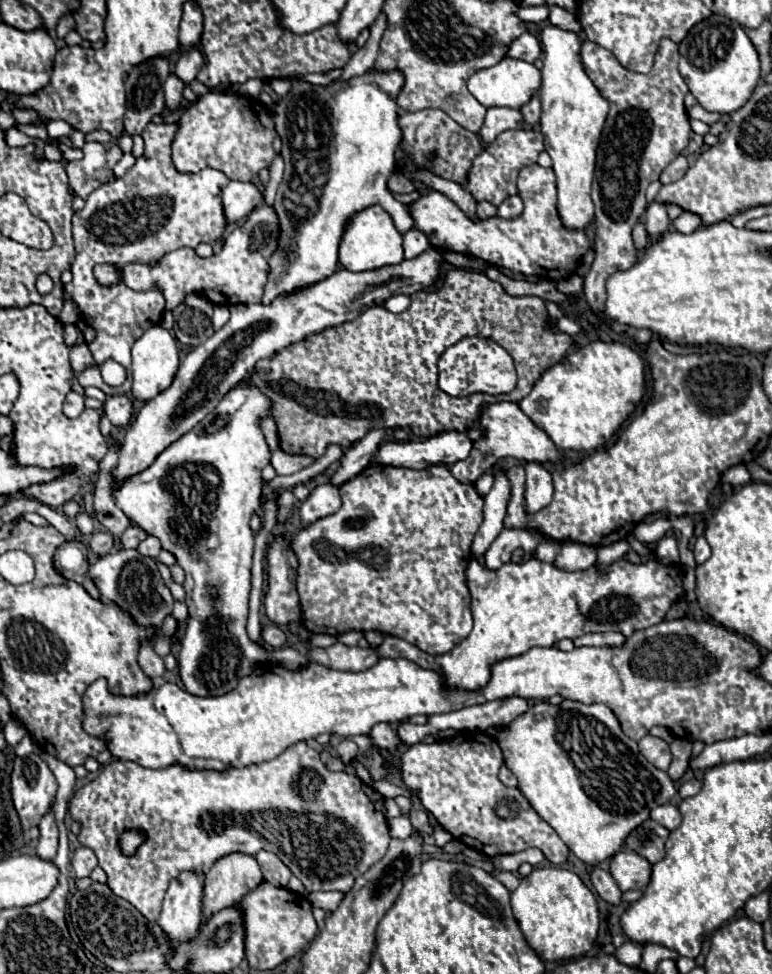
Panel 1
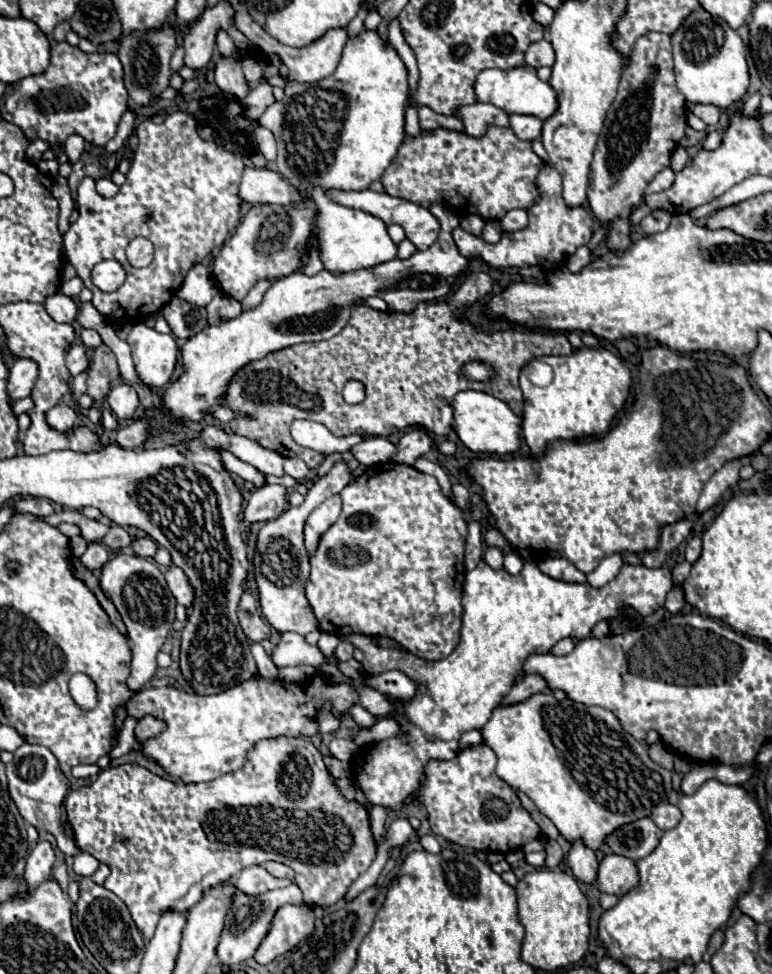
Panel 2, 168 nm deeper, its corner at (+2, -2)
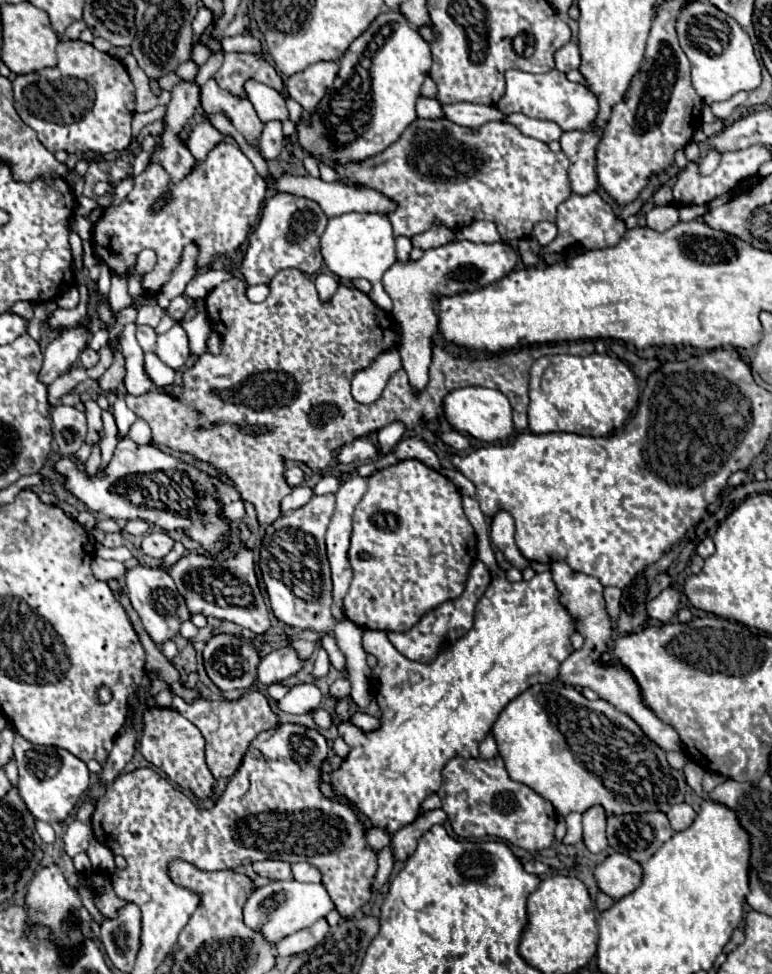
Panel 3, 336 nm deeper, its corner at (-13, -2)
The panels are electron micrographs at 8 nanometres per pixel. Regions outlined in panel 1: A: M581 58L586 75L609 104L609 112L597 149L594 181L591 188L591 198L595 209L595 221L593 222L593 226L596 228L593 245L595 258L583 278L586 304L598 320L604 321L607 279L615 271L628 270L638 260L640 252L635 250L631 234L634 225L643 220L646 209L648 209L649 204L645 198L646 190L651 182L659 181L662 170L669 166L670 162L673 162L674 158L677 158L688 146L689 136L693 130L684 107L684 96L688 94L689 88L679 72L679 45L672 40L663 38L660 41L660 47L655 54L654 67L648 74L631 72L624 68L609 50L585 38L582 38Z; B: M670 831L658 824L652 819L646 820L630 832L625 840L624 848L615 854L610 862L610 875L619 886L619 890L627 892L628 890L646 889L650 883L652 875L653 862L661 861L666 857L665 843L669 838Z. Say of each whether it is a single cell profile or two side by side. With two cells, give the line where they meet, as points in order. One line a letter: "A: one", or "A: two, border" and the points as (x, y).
A: one
B: two, border (623, 848), (630, 849), (652, 862)

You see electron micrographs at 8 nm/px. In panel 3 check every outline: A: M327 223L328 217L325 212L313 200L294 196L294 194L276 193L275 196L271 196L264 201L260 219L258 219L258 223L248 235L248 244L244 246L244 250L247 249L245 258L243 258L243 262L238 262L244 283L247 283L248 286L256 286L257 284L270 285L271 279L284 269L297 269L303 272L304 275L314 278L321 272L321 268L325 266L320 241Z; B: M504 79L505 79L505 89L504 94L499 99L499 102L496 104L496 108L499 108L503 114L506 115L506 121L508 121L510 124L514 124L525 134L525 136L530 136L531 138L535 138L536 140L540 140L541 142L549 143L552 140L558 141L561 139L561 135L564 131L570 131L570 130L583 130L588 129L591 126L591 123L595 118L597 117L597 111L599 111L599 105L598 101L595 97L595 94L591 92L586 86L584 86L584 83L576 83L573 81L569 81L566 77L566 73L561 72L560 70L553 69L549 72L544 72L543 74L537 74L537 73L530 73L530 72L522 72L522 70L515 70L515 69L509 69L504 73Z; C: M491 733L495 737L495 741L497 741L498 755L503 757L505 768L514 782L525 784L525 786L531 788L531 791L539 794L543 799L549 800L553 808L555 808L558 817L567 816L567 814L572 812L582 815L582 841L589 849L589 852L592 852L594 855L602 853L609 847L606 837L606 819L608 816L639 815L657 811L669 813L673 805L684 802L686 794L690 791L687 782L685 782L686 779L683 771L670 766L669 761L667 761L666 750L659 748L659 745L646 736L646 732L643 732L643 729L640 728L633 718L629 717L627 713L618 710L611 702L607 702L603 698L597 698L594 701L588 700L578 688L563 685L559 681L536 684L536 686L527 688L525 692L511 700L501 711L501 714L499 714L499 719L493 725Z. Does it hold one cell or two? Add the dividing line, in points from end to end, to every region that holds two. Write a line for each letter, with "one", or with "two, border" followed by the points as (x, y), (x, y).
A: one
B: two, border (506, 115), (508, 113), (520, 112), (531, 117), (549, 119), (564, 130)
C: two, border (582, 815), (590, 807), (598, 805), (603, 808), (607, 816)

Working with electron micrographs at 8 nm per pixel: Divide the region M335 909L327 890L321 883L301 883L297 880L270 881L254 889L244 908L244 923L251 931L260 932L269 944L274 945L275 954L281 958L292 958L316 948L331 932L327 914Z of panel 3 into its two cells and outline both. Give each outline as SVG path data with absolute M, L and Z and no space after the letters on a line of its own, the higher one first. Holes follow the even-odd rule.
M293 879L270 881L265 886L254 889L242 908L242 916L251 931L260 932L269 944L276 945L285 936L308 928L320 918L326 918L333 909L335 906L321 883L301 883Z
M320 918L308 928L303 928L290 936L285 936L278 944L274 945L275 954L281 958L292 958L302 953L311 951L331 932L326 918Z

